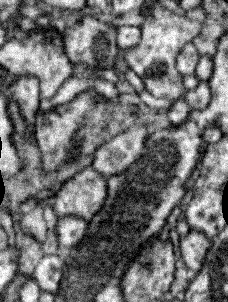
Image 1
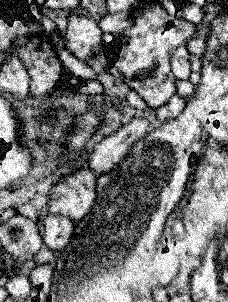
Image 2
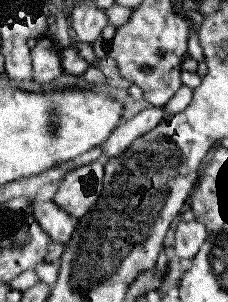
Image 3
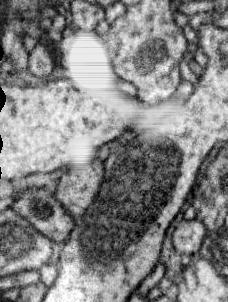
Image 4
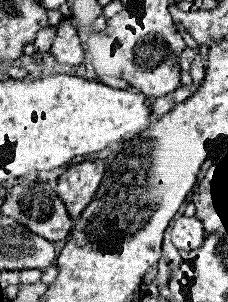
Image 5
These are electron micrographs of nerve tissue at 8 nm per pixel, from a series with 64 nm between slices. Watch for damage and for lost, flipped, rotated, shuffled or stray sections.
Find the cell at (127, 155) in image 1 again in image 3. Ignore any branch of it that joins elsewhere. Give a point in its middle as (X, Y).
(145, 121)

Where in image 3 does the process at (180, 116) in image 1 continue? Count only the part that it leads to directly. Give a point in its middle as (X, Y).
(183, 98)

